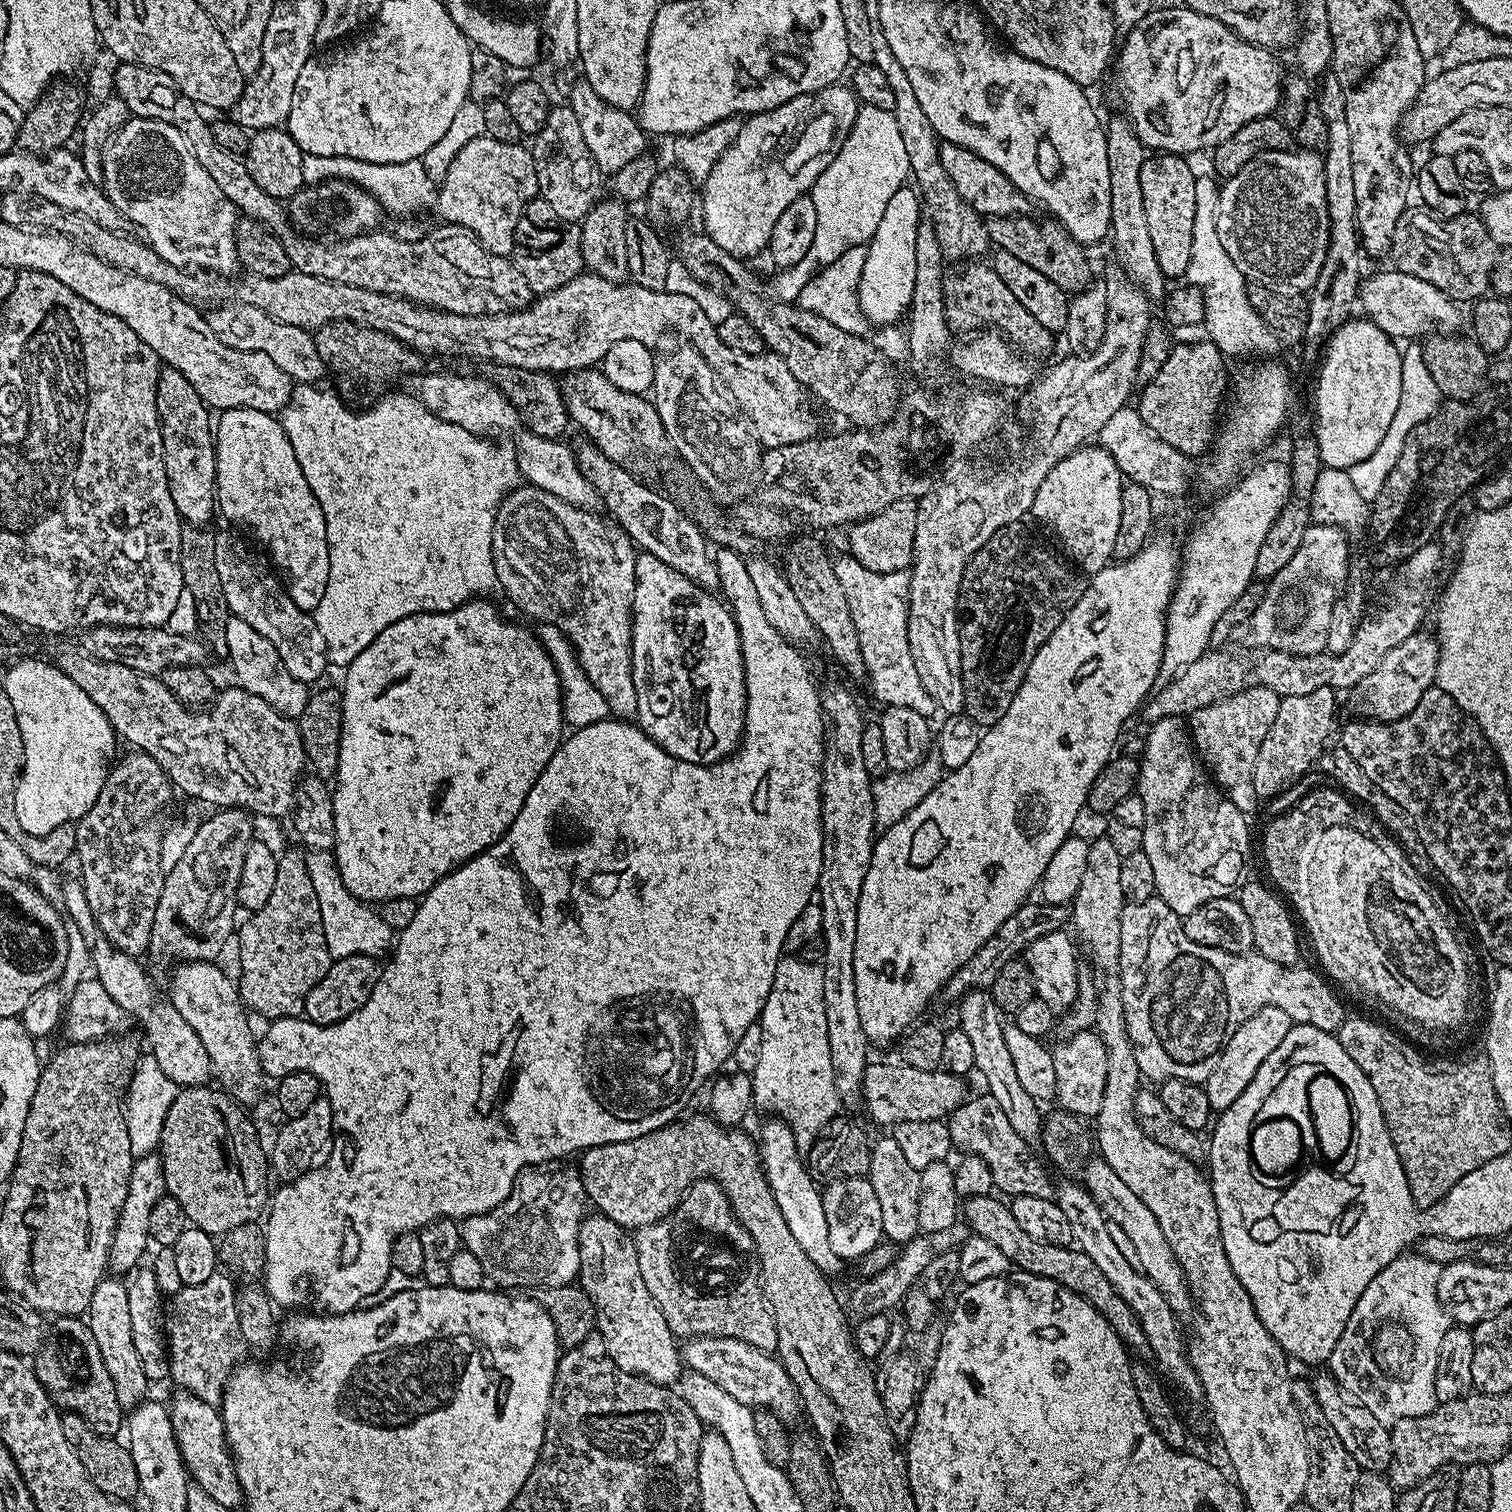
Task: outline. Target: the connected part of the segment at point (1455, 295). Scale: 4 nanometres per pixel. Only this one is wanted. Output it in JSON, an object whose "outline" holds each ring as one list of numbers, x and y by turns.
{"outline":[[1406,211,1398,220,1390,253,1391,259,1396,259,1395,267,1414,274,1414,278,1422,278,1422,282,1430,282,1430,286,1438,286,1451,300,1475,302,1481,299,1489,291,1498,255,1498,246,1494,238,1490,238,1484,221,1476,214,1441,218,1419,211]]}

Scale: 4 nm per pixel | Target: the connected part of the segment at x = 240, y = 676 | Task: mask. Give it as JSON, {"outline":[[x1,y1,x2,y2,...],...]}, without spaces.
{"outline":[[231,615,226,622,226,646,228,647,227,663,232,663,232,672,236,675,235,683,245,688,250,694,258,694,262,702,270,702,278,714,299,718,310,695,309,685,303,684,286,666,282,666,282,658,278,658,278,650,254,630,242,618]]}

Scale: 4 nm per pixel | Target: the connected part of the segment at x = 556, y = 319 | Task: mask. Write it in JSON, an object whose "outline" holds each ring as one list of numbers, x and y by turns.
{"outline":[[581,274,566,286,543,293,535,303,536,312,532,312,532,320,519,312,516,312,516,320,512,320,512,332,520,332,524,324,532,324,532,328,528,328,532,344,524,344,524,340,520,340,520,352,508,352,506,367,567,374,578,368,599,365,616,342,632,339,648,344,656,332,673,328,688,339,685,341,691,347,700,351,702,358,706,358,716,372,716,379,746,417,753,436,765,449,806,442,817,435,816,416,808,405,809,397,783,358,769,350,755,356,741,354,726,346,726,342,718,338,716,325,706,318,705,311,693,298,668,291,646,290,631,282,612,283,597,275]]}

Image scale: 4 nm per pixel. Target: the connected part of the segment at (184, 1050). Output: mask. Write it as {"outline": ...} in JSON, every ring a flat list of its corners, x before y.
{"outline":[[65,879,62,884,62,908,67,917,80,928,92,956,91,971,98,982,106,988,107,993,117,1002,122,1012,132,1016,144,1027,144,1036,152,1047,150,1056,157,1060,162,1071,176,1085,191,1086,194,1084,208,1084,213,1079,210,1054,206,1054,206,1046,202,1046,202,1038,194,1034,190,1022,178,1014,171,999,160,997,158,989,152,985,150,977,144,973,141,961,135,956,127,956,118,950,102,934,96,924,94,914,90,910,90,902,86,902,86,890,79,879]]}

